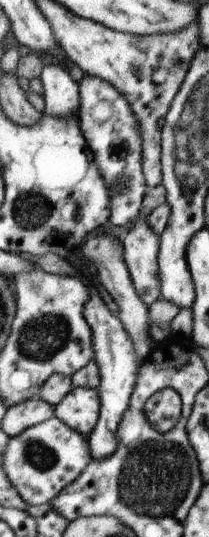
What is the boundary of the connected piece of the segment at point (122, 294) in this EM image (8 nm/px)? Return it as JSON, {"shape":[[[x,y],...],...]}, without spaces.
{"shape":[[[97,236],[97,238],[89,238],[85,240],[81,246],[79,246],[79,254],[81,258],[85,260],[91,260],[99,272],[99,282],[101,286],[109,292],[109,296],[115,300],[119,312],[117,312],[117,318],[121,320],[123,328],[129,332],[133,344],[135,344],[135,354],[137,354],[137,360],[143,362],[145,356],[149,354],[151,350],[151,344],[147,342],[147,330],[149,330],[149,318],[147,318],[147,306],[139,300],[139,296],[135,294],[135,288],[133,288],[133,282],[131,282],[131,276],[129,276],[129,270],[125,266],[125,260],[123,260],[123,244],[119,238],[113,238],[113,236]]]}

